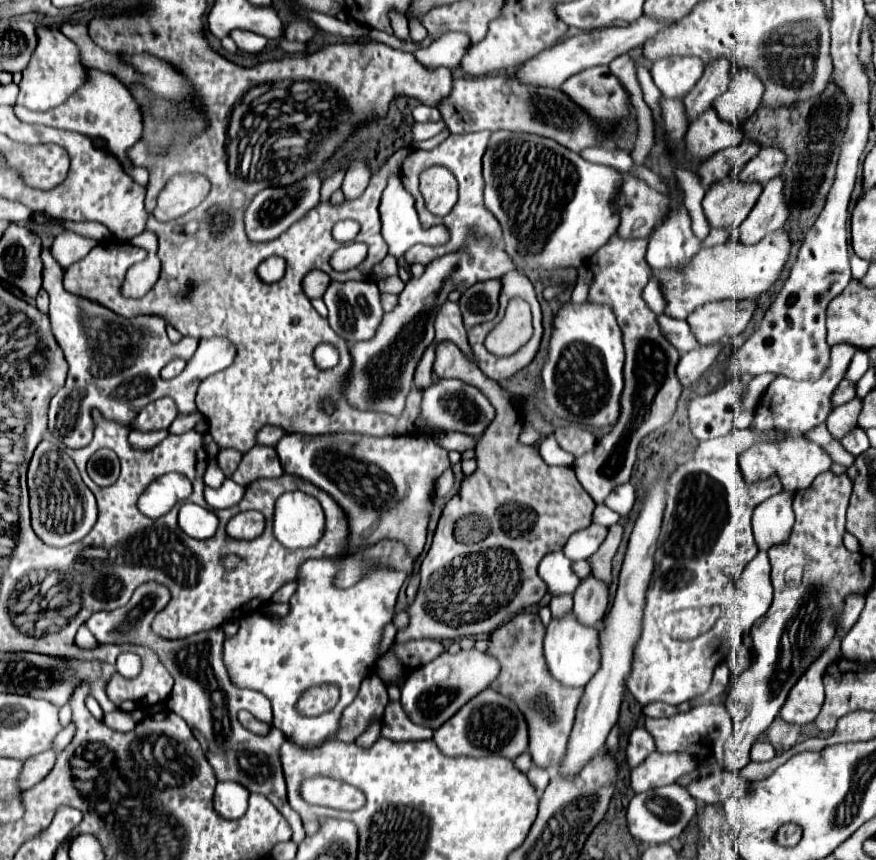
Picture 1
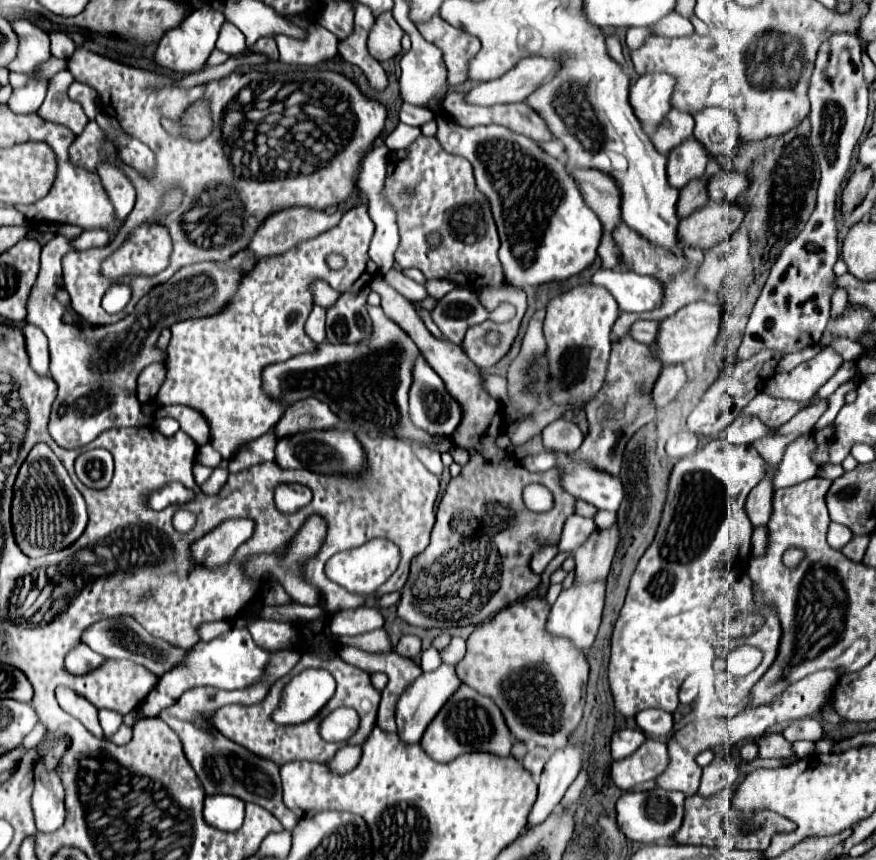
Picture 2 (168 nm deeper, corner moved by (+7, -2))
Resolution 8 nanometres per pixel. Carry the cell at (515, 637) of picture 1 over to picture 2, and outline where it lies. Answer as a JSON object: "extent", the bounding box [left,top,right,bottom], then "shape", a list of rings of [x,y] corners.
{"extent":[456,597,588,749],"shape":[[[532,597],[512,603],[490,621],[478,625],[466,639],[466,657],[456,665],[462,683],[492,697],[514,739],[562,749],[582,719],[588,663],[570,639],[554,639],[546,631],[550,605]]]}

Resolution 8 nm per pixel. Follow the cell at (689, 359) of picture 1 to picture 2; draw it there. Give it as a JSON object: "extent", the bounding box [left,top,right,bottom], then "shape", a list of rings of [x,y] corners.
{"extent":[654,365,686,407],"shape":[[[668,365],[660,371],[658,383],[654,383],[654,407],[662,407],[672,401],[678,389],[684,385],[686,373],[682,365]]]}

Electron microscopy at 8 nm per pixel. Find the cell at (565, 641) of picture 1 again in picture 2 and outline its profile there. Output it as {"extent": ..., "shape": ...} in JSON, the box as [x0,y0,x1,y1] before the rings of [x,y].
{"extent":[548,581,606,651],"shape":[[[590,581],[590,583],[580,583],[572,585],[570,589],[562,589],[558,595],[556,603],[552,605],[550,619],[548,619],[548,631],[558,637],[568,637],[576,643],[580,651],[588,651],[594,643],[594,637],[598,633],[600,617],[602,617],[602,605],[604,605],[604,589],[606,581]]]}

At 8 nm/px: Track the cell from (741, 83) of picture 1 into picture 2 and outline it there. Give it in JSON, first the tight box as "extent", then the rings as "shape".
{"extent":[694,107,738,155],"shape":[[[708,107],[694,115],[694,139],[702,139],[708,155],[732,155],[738,147],[738,123],[734,115],[720,107]]]}

